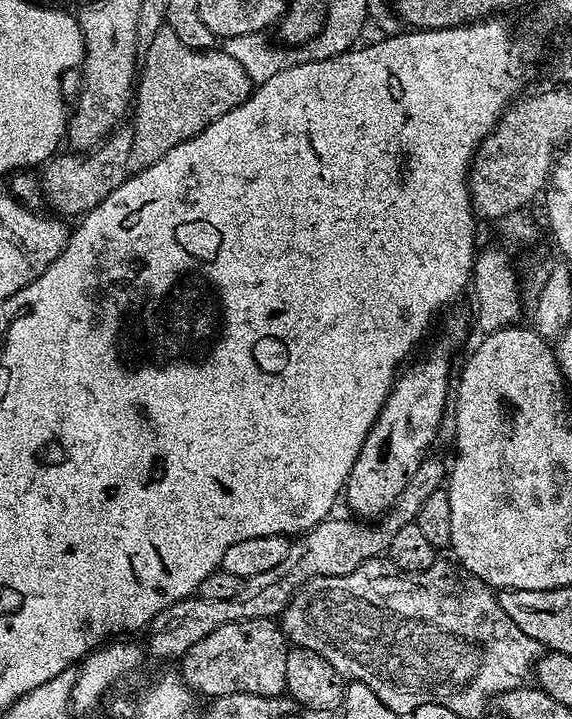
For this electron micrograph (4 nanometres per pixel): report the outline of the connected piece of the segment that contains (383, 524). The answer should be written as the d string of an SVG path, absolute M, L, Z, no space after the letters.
M425 458L421 462L418 470L414 470L410 482L406 482L406 490L398 494L392 507L375 522L361 522L356 518L326 519L314 525L310 531L297 535L289 543L286 558L282 558L278 566L262 570L262 574L254 574L249 580L243 581L238 594L230 598L202 598L197 594L188 597L187 600L174 602L174 606L166 606L166 610L155 616L146 629L149 654L157 656L160 660L175 661L185 656L190 646L194 646L194 642L202 642L206 634L214 634L218 626L243 620L270 620L279 617L284 607L288 605L288 601L292 599L292 595L307 580L345 576L358 570L362 562L383 557L390 542L394 542L394 534L398 534L402 526L414 524L418 518L418 510L422 510L426 498L430 498L430 494L434 494L434 490L438 490L445 483L446 464L432 459Z

